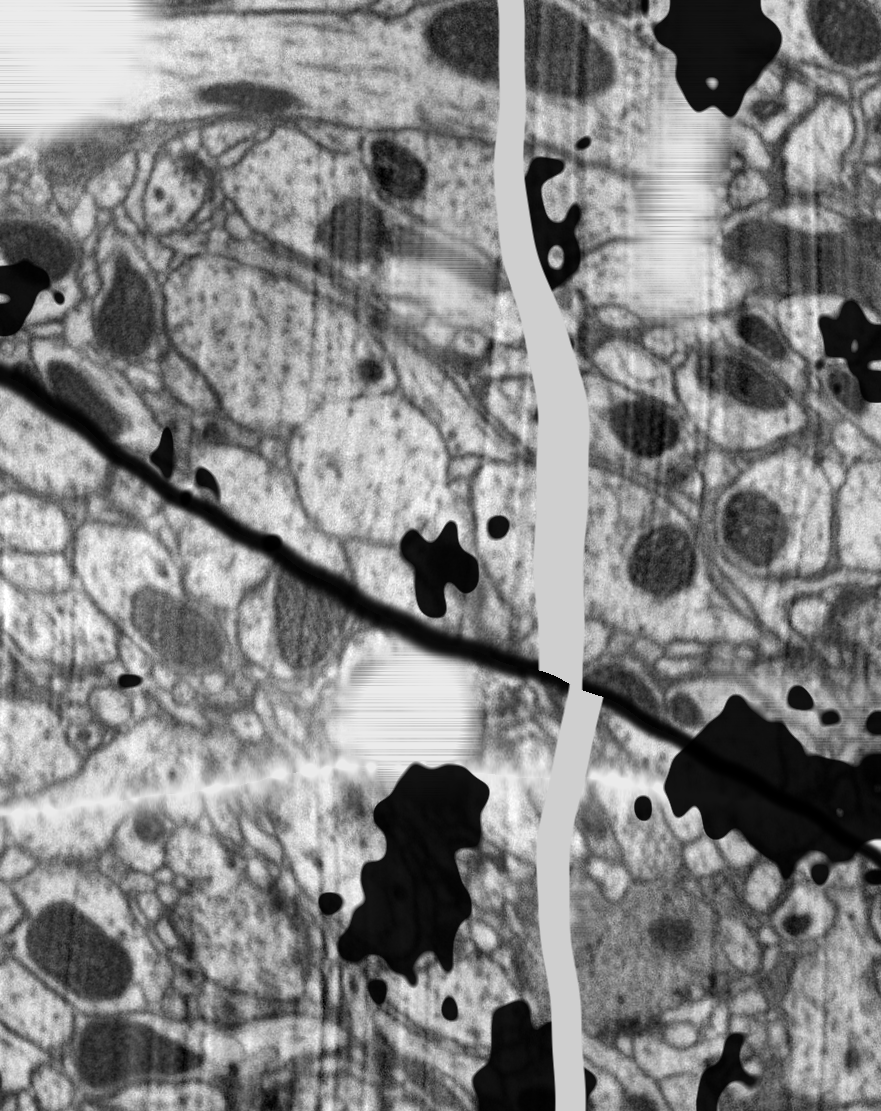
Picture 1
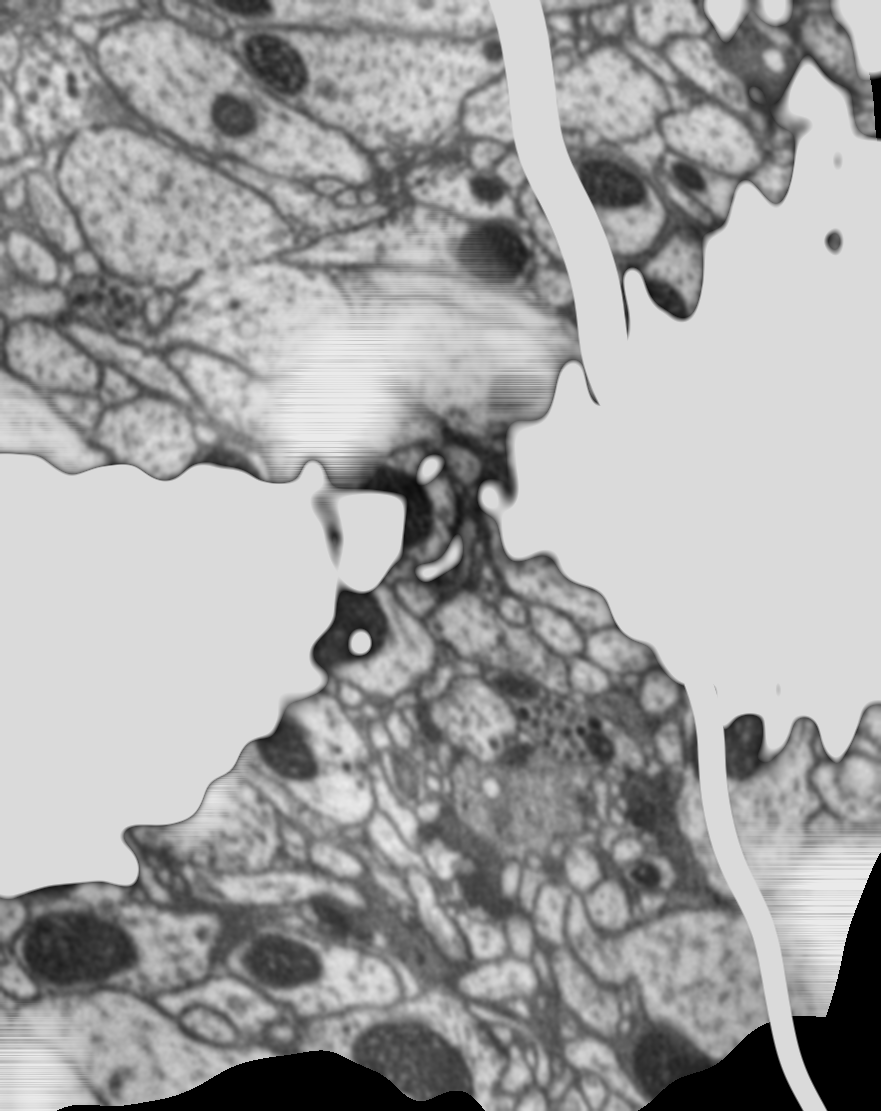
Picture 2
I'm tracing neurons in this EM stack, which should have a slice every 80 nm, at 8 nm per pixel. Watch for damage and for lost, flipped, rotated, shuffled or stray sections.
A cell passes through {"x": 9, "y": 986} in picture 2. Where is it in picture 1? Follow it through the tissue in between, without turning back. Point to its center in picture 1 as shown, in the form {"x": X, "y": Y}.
{"x": 55, "y": 1092}

